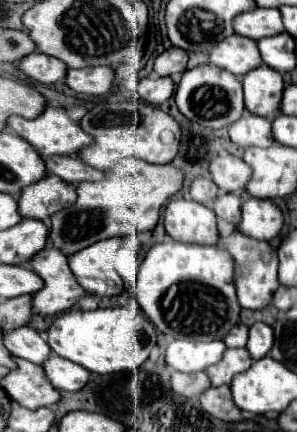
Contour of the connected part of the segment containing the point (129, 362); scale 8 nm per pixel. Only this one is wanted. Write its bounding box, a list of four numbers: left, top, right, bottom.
[48,307,156,375]

